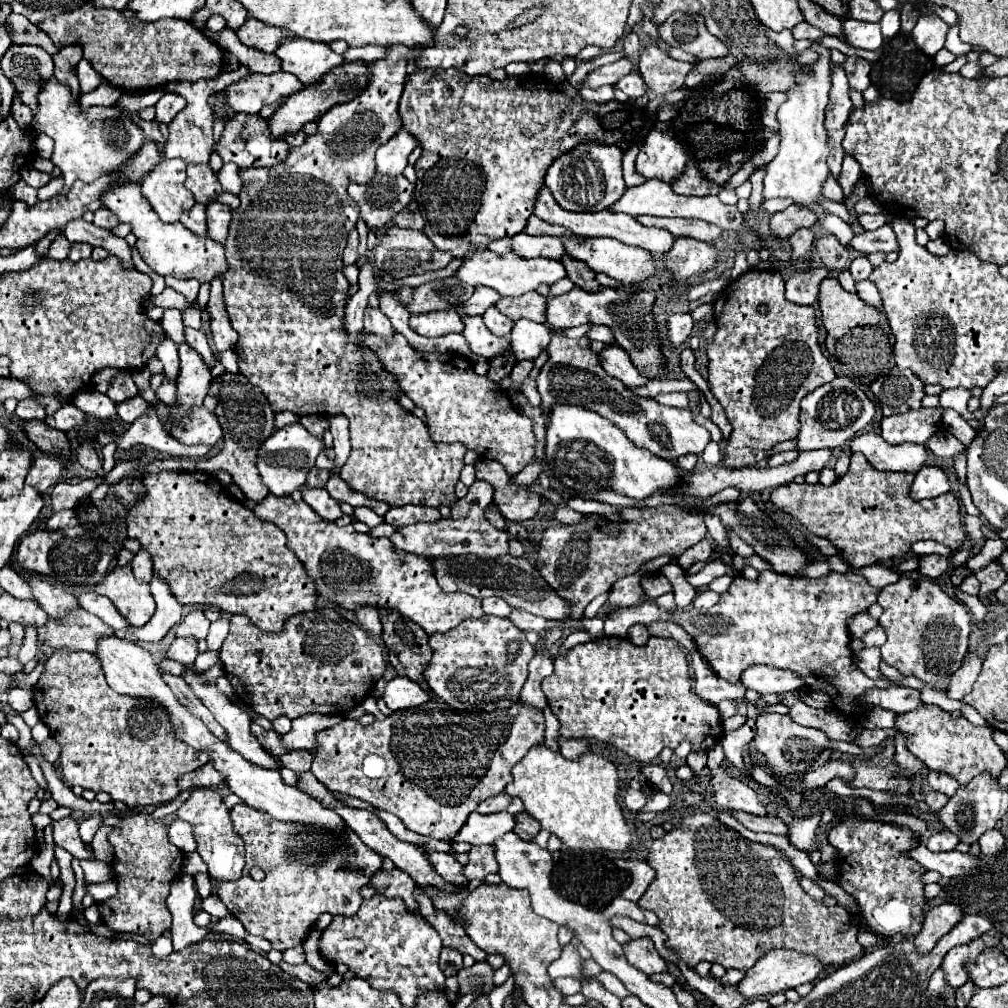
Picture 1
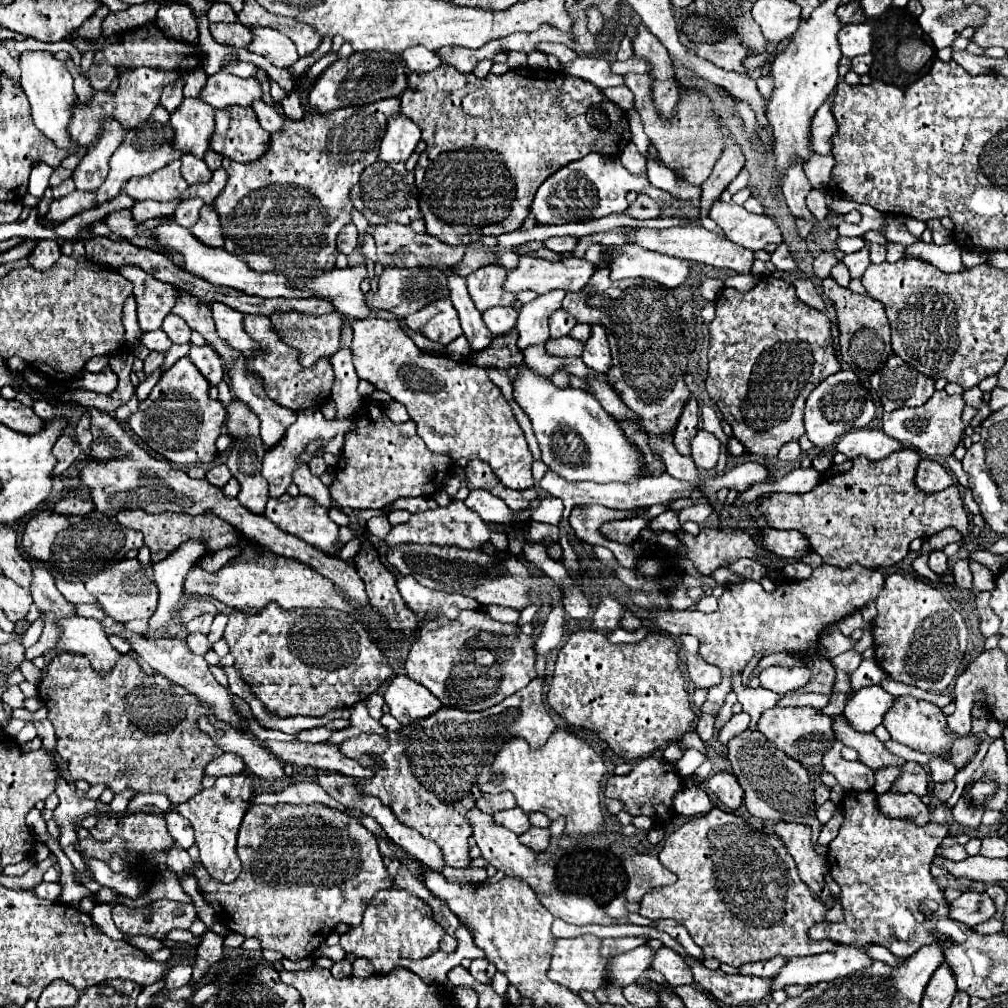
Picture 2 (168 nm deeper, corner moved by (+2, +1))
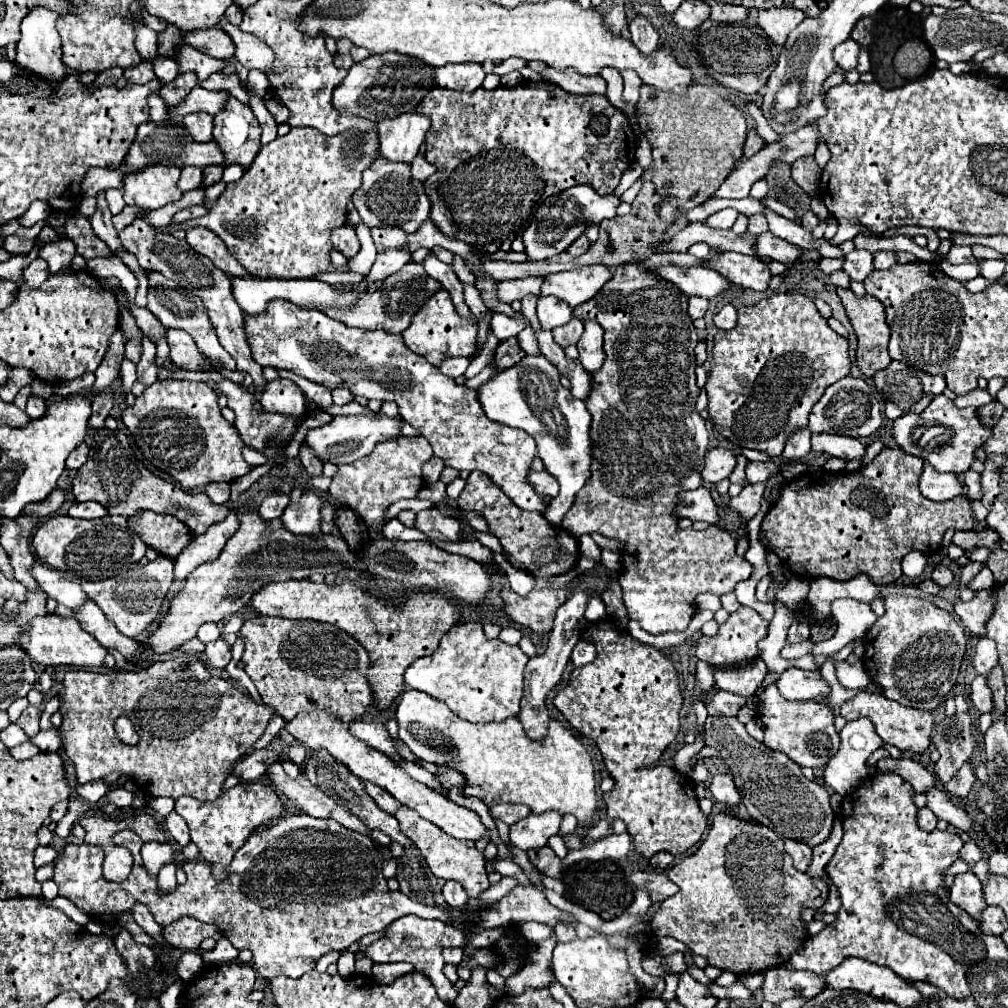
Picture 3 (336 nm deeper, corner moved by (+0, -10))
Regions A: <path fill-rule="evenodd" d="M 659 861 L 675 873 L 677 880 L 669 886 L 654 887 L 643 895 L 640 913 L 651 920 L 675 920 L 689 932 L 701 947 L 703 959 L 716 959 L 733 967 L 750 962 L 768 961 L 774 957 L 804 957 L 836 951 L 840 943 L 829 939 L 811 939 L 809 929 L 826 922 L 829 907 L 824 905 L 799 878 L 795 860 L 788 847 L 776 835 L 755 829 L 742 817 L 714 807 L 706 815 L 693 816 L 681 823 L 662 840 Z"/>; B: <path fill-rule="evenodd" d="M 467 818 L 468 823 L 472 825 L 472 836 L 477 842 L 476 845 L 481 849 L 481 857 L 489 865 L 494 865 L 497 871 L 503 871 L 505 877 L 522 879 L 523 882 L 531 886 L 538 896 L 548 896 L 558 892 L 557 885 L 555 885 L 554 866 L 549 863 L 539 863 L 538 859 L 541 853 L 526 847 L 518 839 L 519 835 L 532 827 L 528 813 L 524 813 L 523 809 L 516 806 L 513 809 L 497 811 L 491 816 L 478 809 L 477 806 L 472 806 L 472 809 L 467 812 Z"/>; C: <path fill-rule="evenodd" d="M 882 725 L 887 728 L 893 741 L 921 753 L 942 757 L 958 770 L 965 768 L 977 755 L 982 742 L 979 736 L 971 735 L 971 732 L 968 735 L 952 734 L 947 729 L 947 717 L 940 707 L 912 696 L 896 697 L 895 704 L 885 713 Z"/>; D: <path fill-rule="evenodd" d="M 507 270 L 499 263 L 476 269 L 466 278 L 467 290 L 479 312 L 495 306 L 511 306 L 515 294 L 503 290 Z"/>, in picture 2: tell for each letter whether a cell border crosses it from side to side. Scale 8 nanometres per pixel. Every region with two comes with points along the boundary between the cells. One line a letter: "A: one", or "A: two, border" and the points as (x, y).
A: one
B: two, border (492, 816), (491, 818), (496, 823), (512, 830), (518, 835)
C: one
D: one

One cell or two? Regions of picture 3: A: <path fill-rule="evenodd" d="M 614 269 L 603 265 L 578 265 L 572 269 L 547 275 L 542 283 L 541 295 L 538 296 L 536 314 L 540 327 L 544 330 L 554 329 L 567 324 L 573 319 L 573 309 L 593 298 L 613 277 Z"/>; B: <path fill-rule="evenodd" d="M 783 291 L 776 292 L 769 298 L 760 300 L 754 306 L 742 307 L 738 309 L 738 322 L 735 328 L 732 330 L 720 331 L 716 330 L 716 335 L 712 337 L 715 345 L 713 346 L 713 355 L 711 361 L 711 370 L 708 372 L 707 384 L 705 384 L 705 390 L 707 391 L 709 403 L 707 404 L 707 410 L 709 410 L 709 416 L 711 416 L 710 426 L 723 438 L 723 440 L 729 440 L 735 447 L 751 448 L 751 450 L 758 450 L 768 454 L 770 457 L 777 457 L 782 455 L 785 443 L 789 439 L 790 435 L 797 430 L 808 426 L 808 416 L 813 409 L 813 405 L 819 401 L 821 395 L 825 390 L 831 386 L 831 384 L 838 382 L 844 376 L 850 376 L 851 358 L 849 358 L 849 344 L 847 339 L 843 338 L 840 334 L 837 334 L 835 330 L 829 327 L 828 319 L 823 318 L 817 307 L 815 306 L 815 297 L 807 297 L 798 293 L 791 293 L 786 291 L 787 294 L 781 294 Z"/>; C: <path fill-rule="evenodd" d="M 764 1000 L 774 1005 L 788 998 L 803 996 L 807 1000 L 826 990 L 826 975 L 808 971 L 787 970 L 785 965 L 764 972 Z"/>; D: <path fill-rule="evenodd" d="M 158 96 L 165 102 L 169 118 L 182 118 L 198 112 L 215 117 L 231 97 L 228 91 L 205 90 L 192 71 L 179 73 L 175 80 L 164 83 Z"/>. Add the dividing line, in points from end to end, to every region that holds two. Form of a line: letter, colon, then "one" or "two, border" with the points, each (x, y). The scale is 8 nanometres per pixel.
A: two, border (541, 295), (554, 295), (573, 308)
B: one
C: one
D: two, border (198, 83), (180, 101), (174, 105), (166, 105)

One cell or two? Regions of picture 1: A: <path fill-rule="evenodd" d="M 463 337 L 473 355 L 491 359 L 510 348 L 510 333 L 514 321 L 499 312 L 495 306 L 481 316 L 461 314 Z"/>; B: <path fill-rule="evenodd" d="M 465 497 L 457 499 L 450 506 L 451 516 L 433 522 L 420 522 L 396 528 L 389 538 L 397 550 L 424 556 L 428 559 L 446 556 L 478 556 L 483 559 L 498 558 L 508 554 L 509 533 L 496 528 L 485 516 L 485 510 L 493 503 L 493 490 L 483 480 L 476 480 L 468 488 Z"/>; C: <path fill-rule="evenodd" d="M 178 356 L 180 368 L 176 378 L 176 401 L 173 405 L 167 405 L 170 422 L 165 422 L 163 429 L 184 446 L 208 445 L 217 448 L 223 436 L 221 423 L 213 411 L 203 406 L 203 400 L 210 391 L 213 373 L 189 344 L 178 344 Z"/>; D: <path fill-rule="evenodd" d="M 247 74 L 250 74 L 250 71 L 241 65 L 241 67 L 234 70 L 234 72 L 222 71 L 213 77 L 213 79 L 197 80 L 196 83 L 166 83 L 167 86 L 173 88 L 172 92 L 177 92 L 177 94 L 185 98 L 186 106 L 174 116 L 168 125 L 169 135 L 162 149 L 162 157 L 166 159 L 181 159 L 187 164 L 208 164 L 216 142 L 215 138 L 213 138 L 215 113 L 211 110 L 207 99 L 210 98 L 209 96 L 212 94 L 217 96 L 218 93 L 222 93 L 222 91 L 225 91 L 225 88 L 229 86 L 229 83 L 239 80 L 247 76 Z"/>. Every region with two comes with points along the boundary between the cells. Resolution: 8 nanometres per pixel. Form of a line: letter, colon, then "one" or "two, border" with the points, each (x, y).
A: two, border (482, 317), (485, 325), (493, 333), (508, 338)
B: one
C: one
D: one

